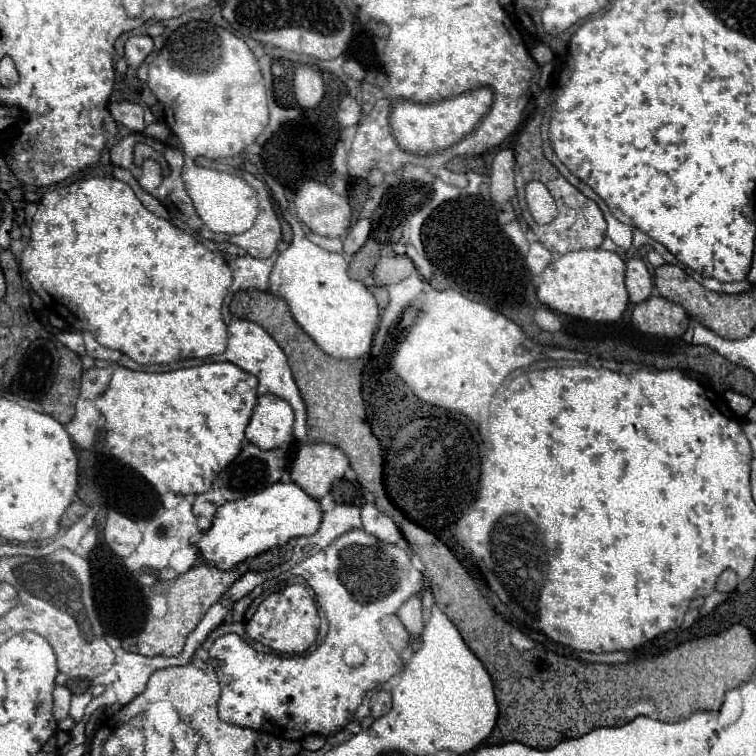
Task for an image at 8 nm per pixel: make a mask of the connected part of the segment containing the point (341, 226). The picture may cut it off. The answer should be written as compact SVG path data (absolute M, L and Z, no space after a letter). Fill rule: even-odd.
M303 182L295 196L295 210L301 222L325 238L341 238L351 230L353 208L349 198L335 194L327 184Z

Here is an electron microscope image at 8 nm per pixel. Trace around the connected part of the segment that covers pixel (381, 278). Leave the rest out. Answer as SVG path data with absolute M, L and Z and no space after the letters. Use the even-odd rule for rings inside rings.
M385 256L377 262L373 278L377 286L391 286L405 280L413 270L415 266L407 256Z

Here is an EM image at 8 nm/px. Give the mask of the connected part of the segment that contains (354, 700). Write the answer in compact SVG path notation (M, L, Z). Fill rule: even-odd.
M361 528L349 530L343 536L335 538L325 550L301 560L291 572L303 576L313 588L315 598L329 622L327 636L315 652L307 655L257 652L237 634L225 634L217 638L209 650L209 656L215 666L215 672L219 674L221 684L219 716L229 724L265 732L267 728L271 728L271 724L277 724L277 728L293 732L295 738L305 738L309 734L329 736L345 727L351 714L359 708L367 690L374 690L377 686L385 684L389 678L399 676L403 672L405 664L399 652L391 646L384 621L391 614L397 616L401 604L421 590L423 574L411 564L409 554L405 550L397 548L395 544L381 542Z

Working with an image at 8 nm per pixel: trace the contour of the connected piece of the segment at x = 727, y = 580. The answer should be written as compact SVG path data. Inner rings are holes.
M725 570L719 580L717 580L717 590L719 592L733 592L737 588L737 576L733 570Z

